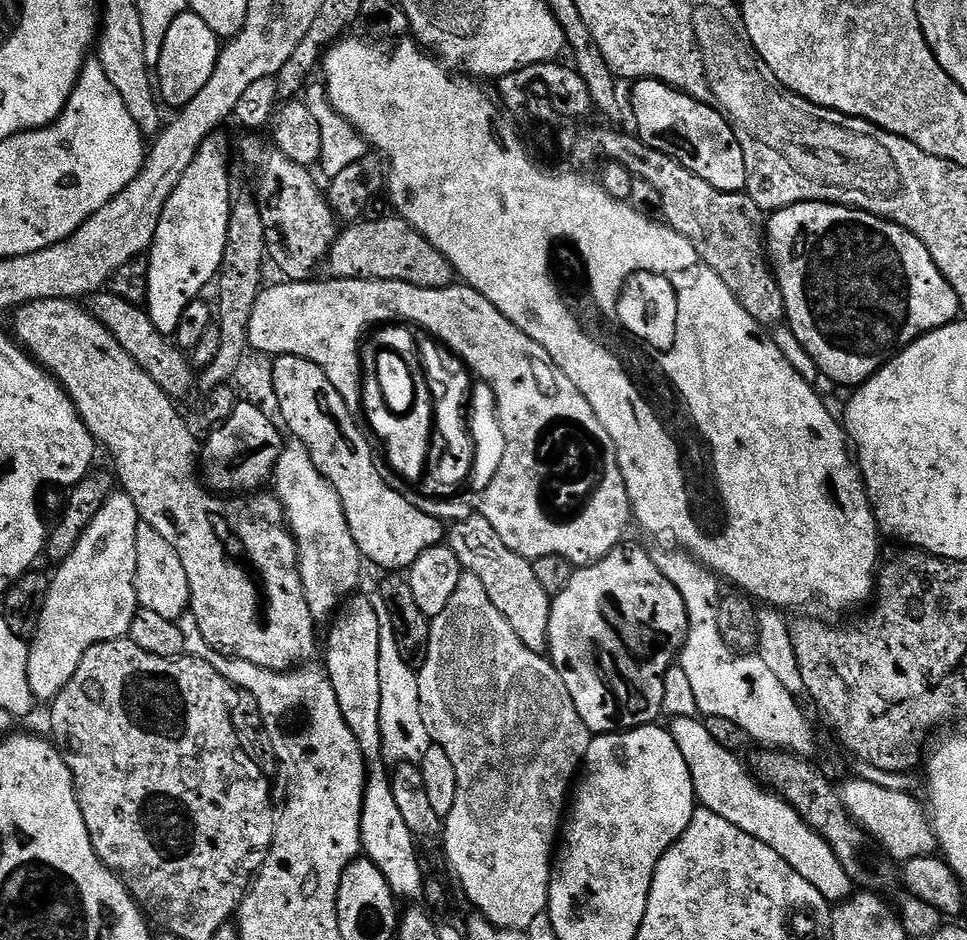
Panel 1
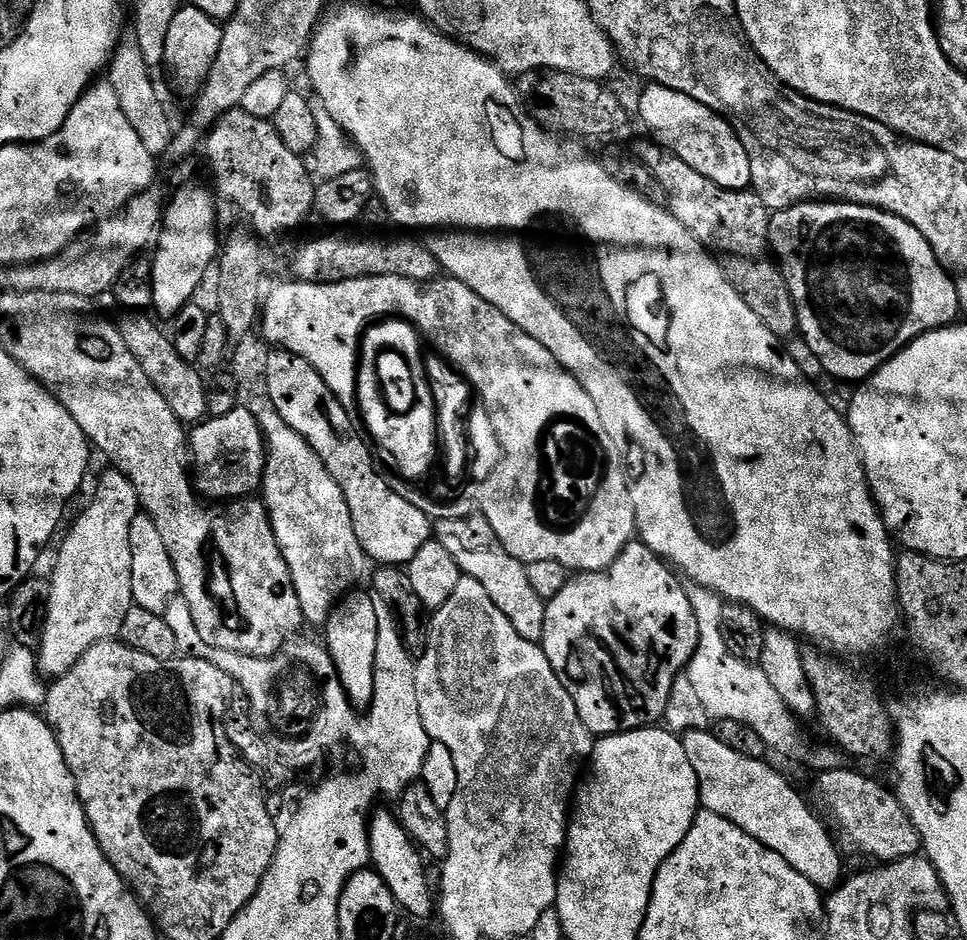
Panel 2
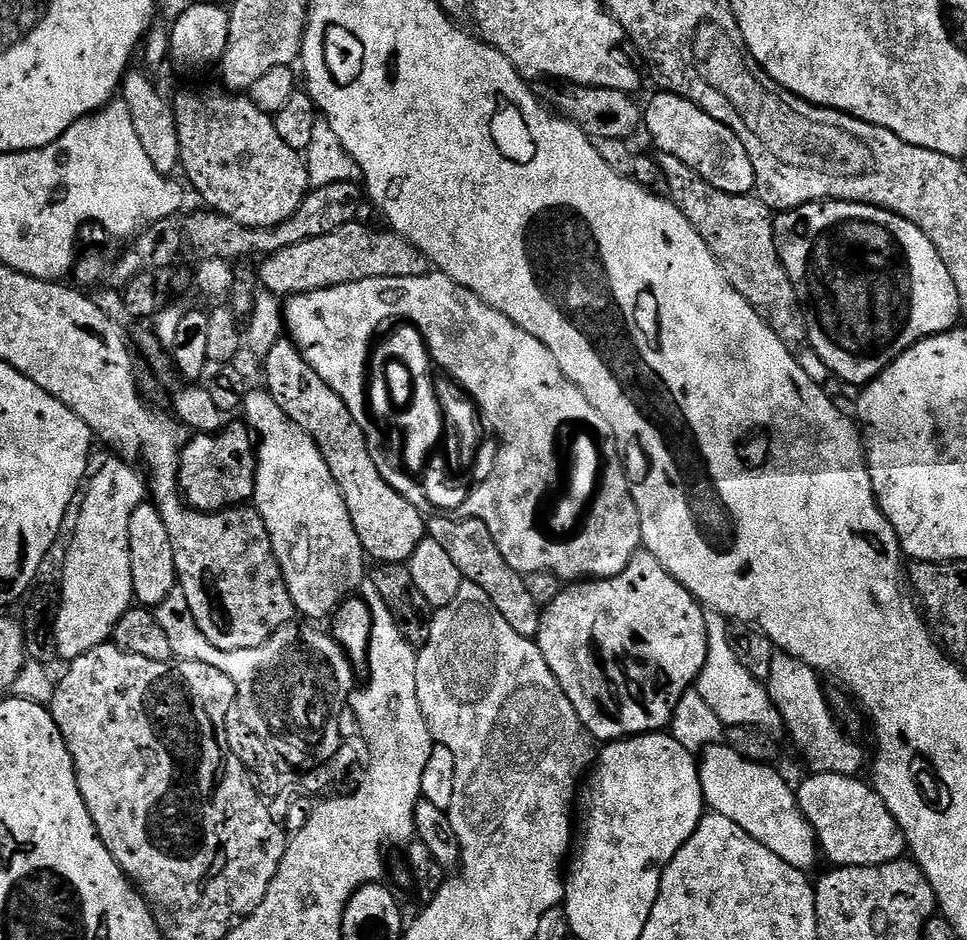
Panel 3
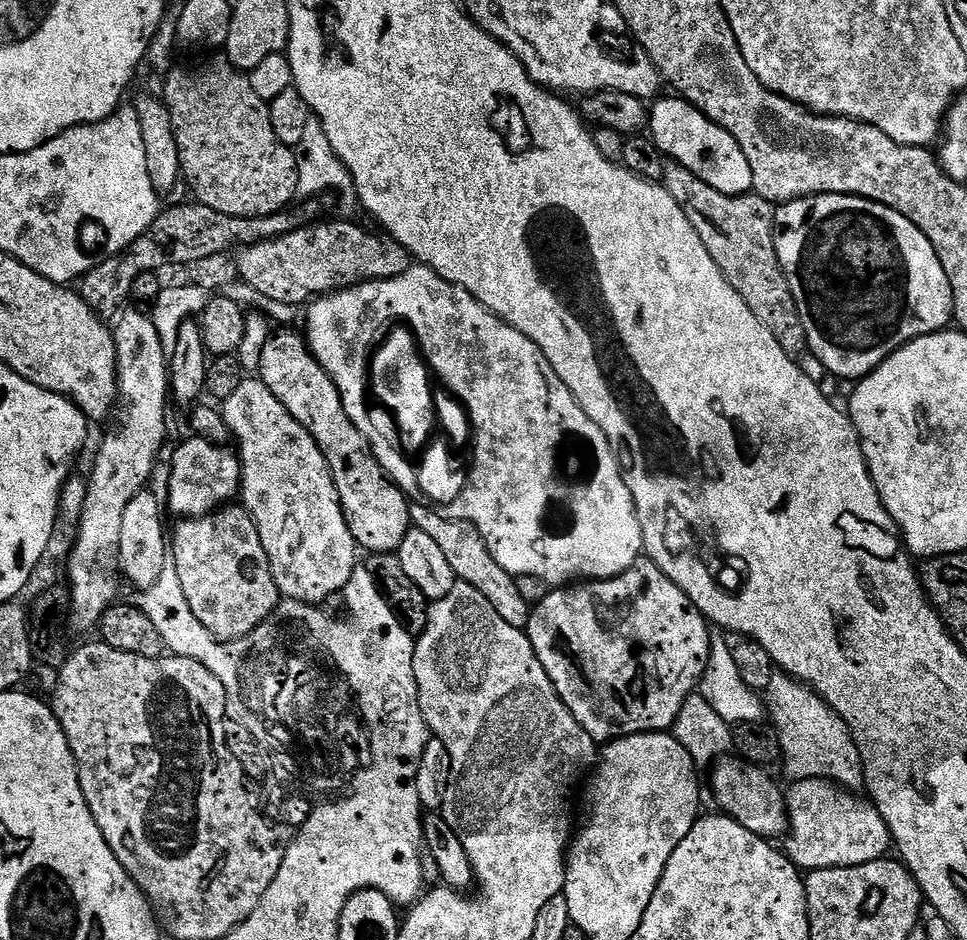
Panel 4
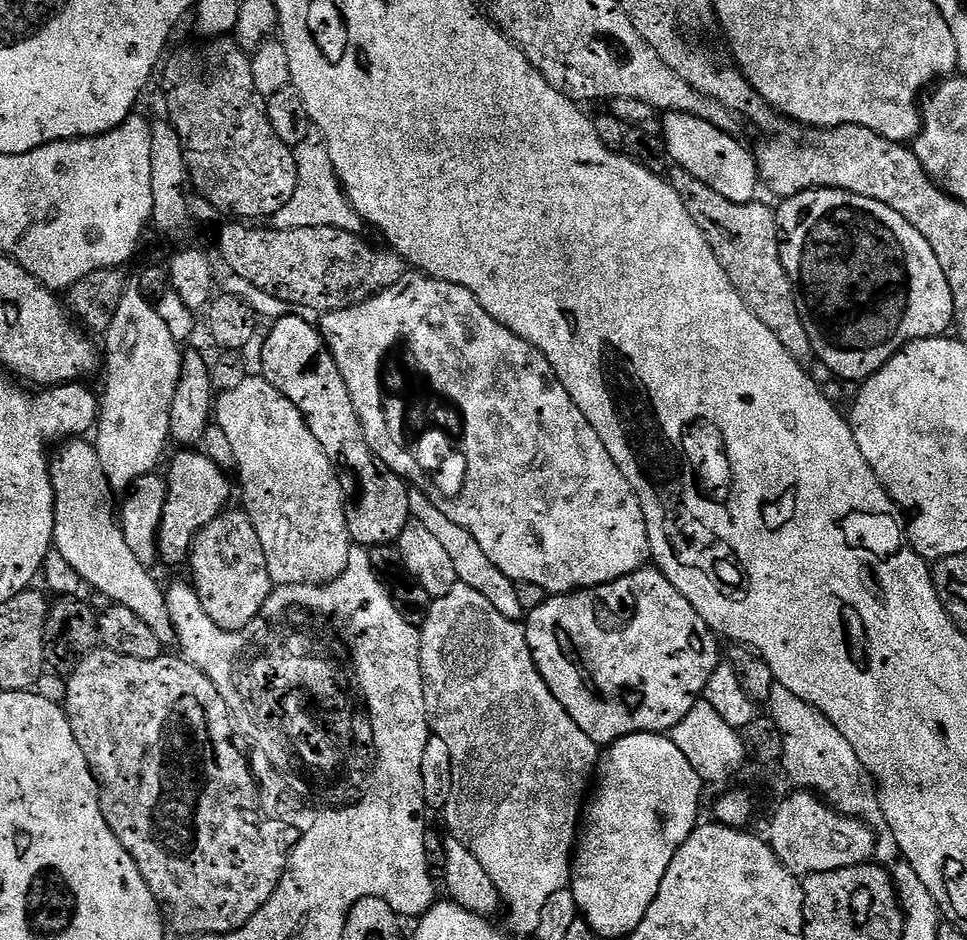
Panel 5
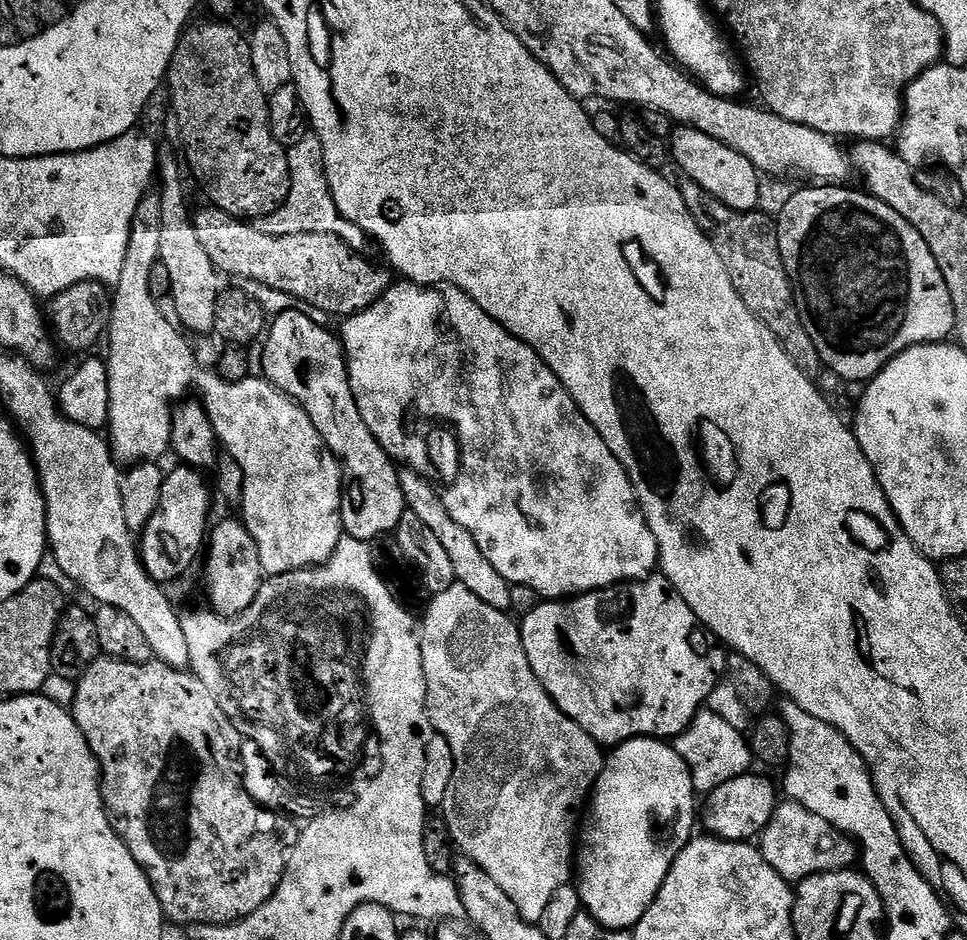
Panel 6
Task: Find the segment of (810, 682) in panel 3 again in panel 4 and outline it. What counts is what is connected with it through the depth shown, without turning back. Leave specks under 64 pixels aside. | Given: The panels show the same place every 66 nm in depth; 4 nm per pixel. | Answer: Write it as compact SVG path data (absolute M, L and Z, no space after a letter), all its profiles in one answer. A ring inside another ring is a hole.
M773 671L766 693L766 708L780 739L782 765L788 771L789 781L830 780L845 790L864 788L864 763L851 732L813 688L801 684L787 672Z

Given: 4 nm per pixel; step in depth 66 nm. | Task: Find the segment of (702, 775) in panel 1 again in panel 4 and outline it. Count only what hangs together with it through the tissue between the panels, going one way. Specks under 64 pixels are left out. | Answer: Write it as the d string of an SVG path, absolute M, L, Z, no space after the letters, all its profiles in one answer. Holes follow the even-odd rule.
M739 758L717 759L711 765L712 792L720 803L719 811L730 819L738 821L746 830L765 838L783 837L788 831L788 810L786 796L770 777L767 776L763 767L749 764Z

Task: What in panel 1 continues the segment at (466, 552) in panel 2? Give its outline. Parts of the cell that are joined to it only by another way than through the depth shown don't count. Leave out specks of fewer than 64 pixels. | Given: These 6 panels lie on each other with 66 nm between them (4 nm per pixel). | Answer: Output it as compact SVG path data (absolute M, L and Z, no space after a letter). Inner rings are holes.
M473 514L453 523L447 533L446 543L454 550L461 569L482 582L490 602L498 606L506 622L510 622L514 634L524 636L528 632L547 633L553 597L538 582L532 569L532 561L510 550L486 518Z

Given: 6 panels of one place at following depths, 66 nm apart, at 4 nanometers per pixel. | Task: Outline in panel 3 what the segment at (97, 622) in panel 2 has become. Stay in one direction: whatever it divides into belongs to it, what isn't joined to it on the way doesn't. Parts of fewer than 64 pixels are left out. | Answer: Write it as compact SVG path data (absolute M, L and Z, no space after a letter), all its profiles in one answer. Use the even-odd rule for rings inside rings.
M111 459L97 472L95 469L91 473L83 489L76 529L64 556L64 573L58 583L60 608L56 611L56 623L52 625L51 634L56 640L56 655L64 662L76 660L94 646L109 643L112 632L118 626L118 618L122 618L122 614L126 614L126 610L134 604L130 570L130 514L145 503L146 480L141 469L136 469L129 461Z

